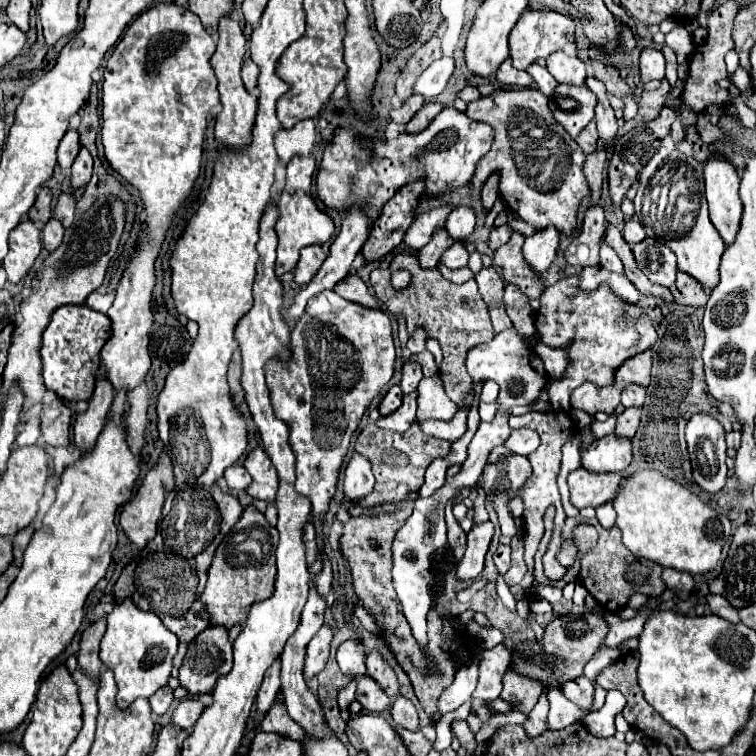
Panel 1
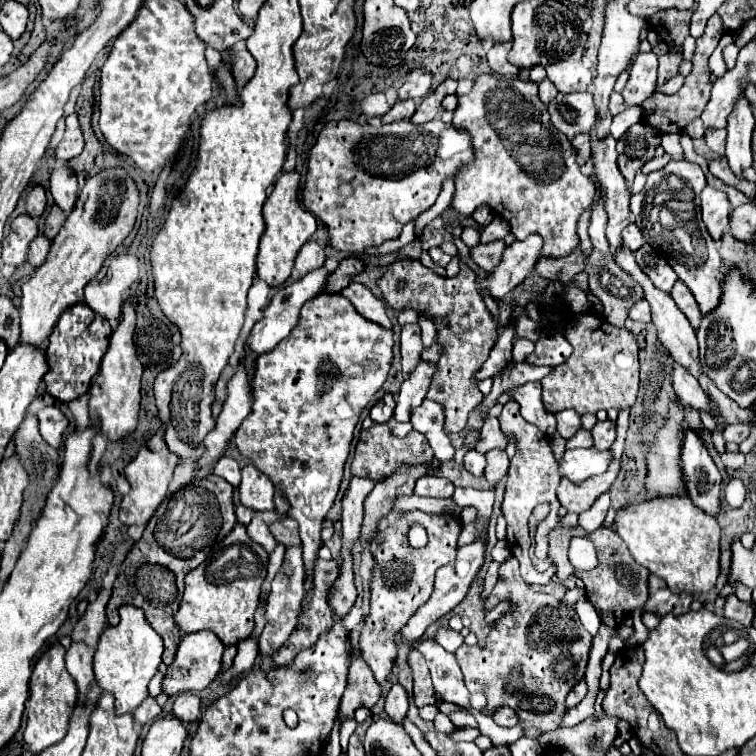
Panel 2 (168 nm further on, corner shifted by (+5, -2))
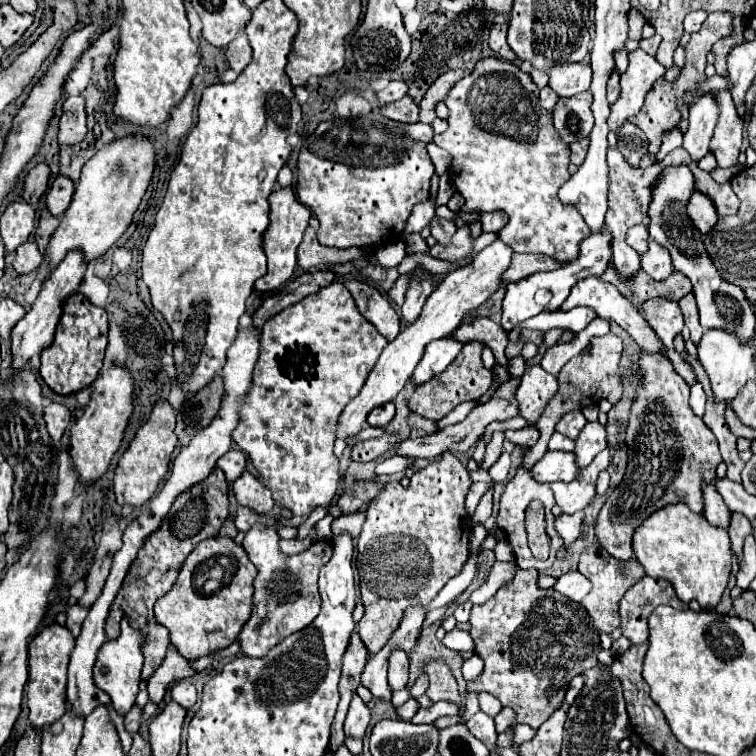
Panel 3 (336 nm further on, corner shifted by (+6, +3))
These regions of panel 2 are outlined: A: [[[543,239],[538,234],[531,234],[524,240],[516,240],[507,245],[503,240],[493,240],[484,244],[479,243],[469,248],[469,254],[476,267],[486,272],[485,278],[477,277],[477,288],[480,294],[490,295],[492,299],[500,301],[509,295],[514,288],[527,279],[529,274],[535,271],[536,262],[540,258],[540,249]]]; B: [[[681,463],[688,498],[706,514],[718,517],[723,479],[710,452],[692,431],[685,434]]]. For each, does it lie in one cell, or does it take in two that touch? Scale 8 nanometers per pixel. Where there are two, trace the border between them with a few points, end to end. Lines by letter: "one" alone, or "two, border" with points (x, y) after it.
A: two, border (506, 244), (498, 262), (487, 273)
B: one

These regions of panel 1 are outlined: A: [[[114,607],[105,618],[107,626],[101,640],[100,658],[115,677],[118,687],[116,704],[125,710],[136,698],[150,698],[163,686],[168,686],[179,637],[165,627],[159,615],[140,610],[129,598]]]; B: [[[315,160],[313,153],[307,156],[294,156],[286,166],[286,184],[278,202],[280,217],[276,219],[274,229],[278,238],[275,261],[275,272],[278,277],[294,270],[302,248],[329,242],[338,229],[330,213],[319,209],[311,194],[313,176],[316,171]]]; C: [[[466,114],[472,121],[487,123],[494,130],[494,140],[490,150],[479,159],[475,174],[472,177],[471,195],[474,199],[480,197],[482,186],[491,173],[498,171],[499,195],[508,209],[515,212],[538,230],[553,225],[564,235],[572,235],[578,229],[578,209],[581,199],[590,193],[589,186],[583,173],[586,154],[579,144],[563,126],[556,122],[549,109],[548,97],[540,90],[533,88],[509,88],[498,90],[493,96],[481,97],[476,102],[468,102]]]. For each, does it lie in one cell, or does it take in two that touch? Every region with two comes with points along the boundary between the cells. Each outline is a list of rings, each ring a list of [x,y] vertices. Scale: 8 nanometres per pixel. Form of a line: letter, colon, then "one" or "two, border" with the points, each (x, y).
A: one
B: one
C: one

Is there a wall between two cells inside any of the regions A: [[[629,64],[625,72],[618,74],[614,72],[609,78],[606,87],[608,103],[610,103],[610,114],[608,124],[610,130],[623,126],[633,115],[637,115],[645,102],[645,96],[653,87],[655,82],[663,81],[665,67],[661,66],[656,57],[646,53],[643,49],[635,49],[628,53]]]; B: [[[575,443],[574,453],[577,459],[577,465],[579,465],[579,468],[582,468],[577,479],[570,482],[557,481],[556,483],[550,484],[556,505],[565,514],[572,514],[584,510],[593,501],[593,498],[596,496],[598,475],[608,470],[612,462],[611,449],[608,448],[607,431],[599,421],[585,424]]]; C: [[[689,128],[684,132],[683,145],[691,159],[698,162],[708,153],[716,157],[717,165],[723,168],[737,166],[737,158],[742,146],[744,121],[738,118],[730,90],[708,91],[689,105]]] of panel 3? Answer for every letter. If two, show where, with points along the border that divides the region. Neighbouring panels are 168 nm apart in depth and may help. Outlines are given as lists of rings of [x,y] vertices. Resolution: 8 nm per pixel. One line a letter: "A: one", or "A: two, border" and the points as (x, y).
A: two, border (620, 74), (618, 97), (610, 104)
B: two, border (607, 448), (605, 447), (601, 450), (582, 468)
C: two, border (714, 90), (719, 111), (718, 119), (709, 142), (710, 151)

